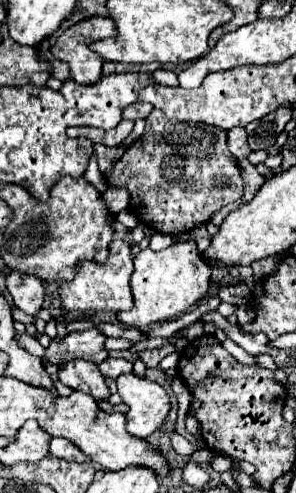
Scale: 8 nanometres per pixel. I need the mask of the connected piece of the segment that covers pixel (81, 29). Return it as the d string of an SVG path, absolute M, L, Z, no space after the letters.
M91 16L85 18L71 28L67 28L51 46L51 54L59 58L61 62L67 62L71 78L81 84L97 82L101 78L101 66L103 58L89 50L89 42L95 42L99 38L113 36L115 24L107 16Z

